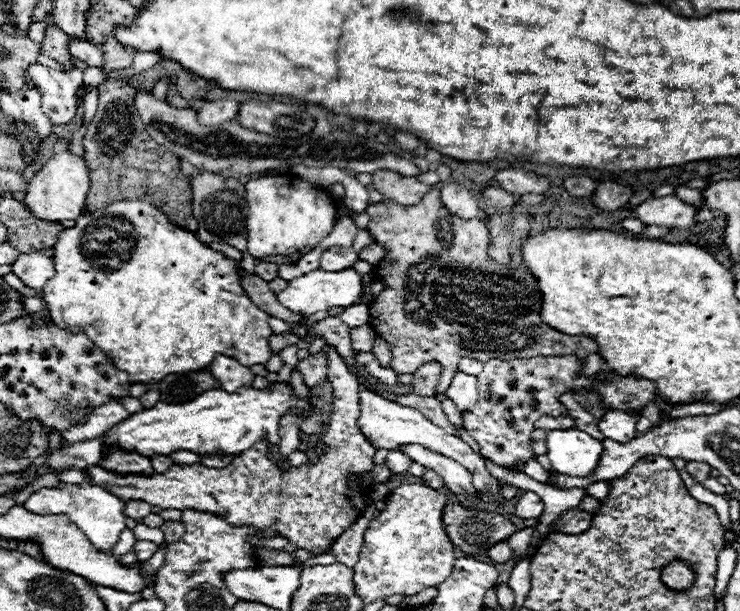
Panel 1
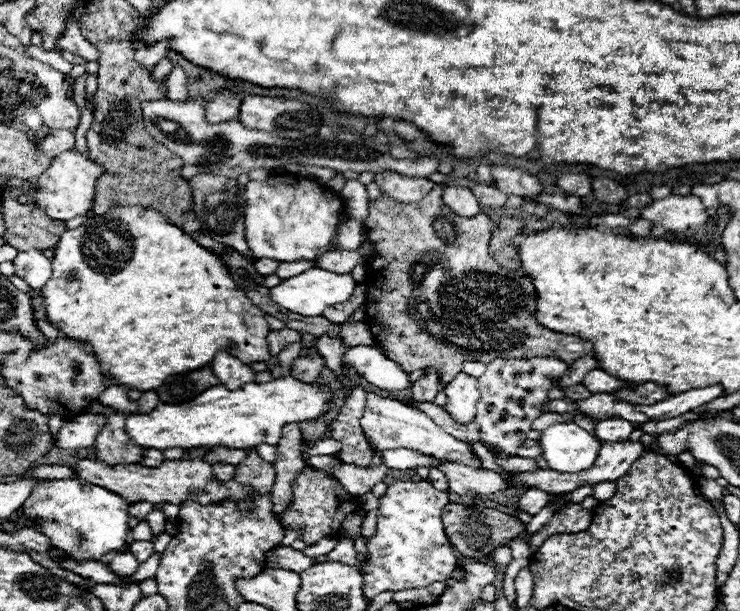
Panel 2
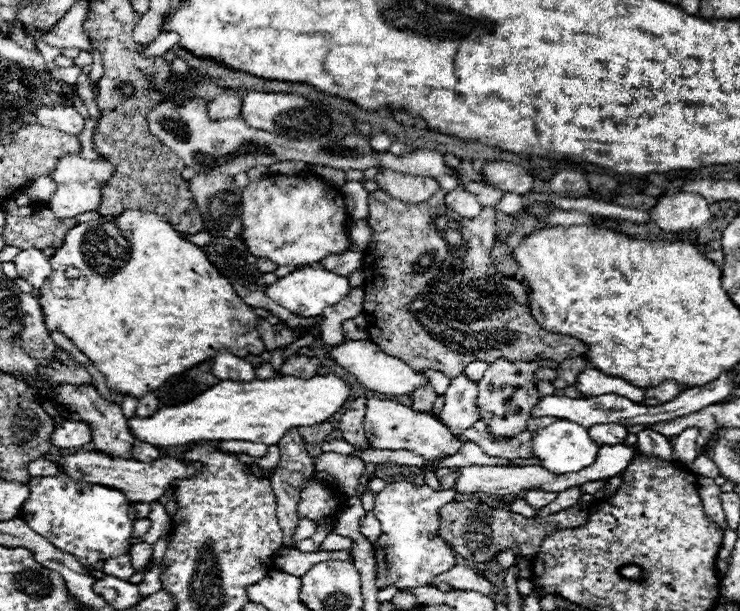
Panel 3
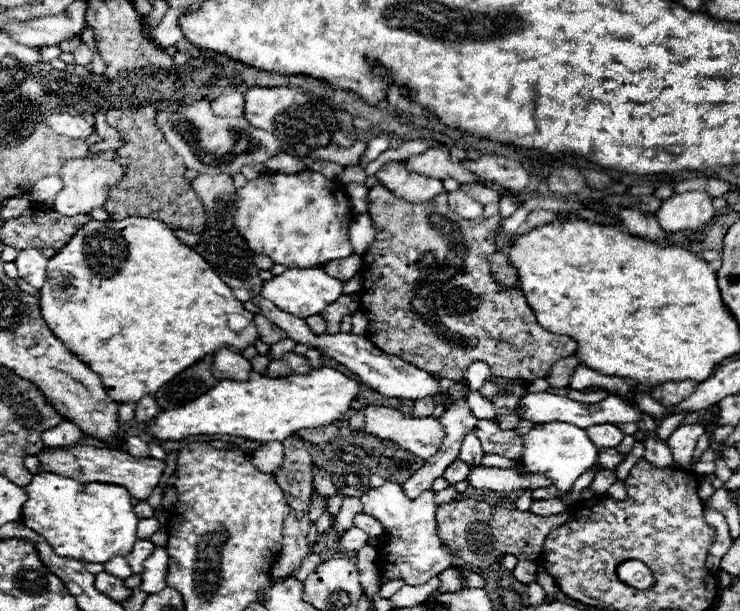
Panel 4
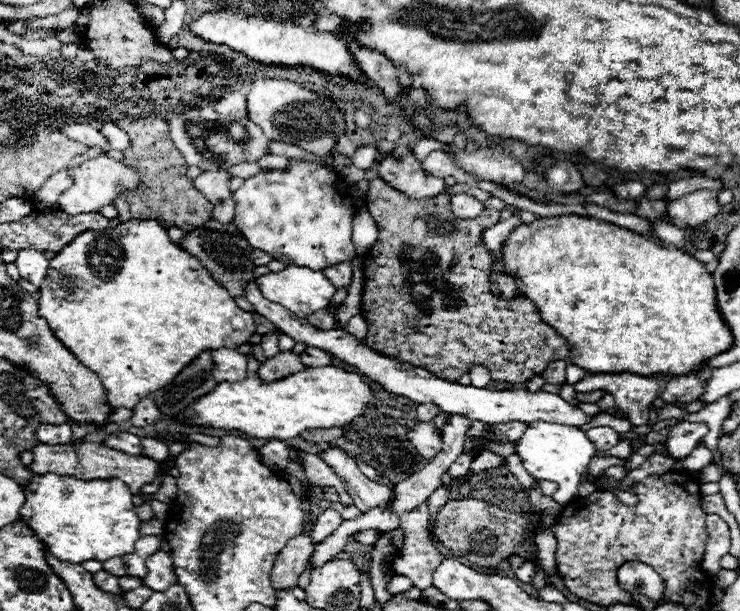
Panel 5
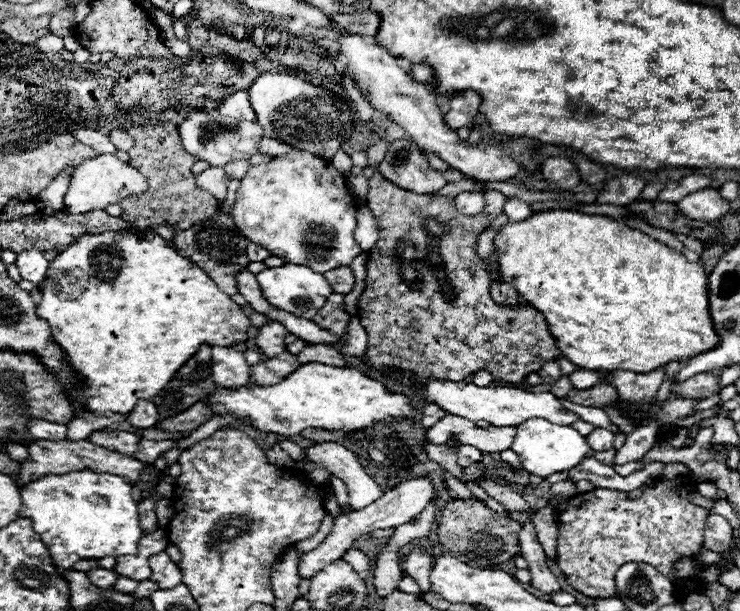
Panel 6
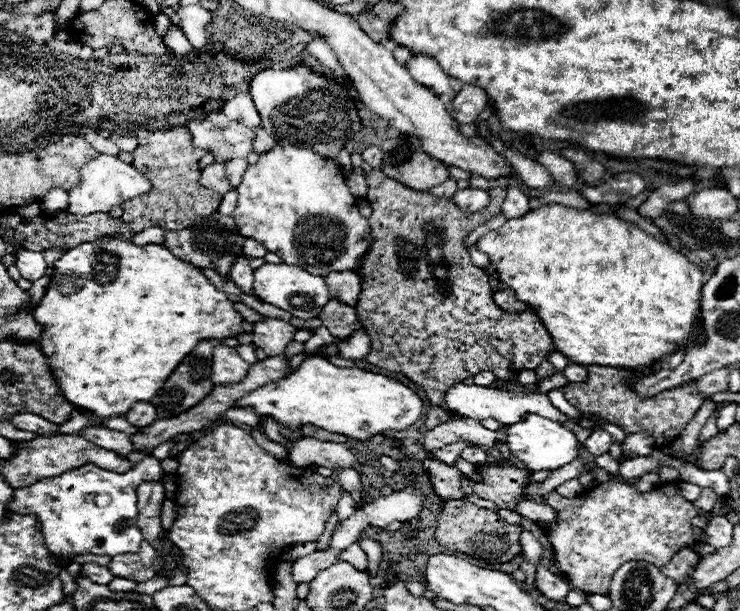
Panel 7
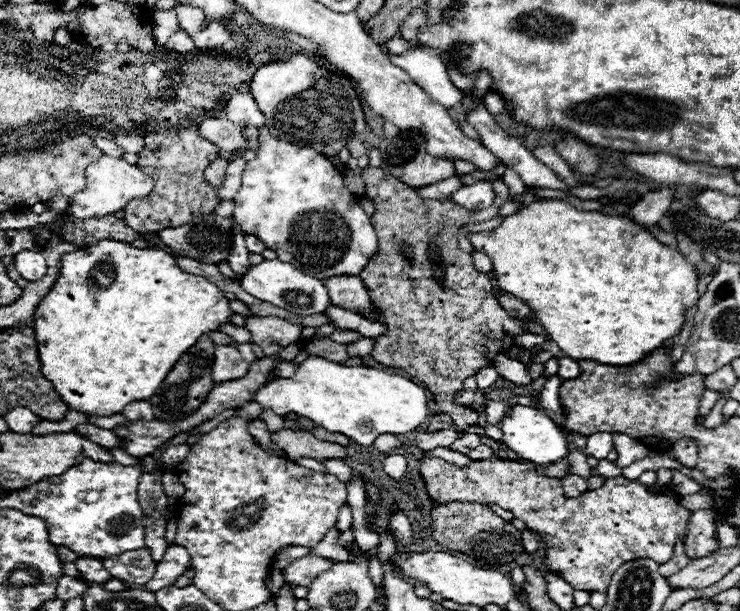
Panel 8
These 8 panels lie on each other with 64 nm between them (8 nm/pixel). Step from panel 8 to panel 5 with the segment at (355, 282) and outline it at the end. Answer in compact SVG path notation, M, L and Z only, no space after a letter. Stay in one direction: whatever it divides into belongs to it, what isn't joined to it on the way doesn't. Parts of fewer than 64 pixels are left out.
M338 262L338 264L330 266L330 268L326 268L324 274L328 276L328 280L336 288L350 286L350 282L352 282L352 262Z

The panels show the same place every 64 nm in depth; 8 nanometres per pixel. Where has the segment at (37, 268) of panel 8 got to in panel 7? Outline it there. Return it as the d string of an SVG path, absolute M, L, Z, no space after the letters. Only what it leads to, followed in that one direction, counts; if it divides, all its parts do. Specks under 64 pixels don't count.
M18 250L16 268L20 270L20 276L30 282L36 282L38 278L48 274L48 264L46 264L42 252L36 252L36 250Z

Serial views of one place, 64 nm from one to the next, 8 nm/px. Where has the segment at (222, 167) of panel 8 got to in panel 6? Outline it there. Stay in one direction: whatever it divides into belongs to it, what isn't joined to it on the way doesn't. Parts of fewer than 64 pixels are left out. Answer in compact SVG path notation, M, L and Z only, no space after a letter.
M208 168L196 176L196 186L200 186L202 190L206 190L208 194L212 194L218 200L220 212L222 212L222 204L226 200L228 182L230 182L230 178L226 176L224 168Z

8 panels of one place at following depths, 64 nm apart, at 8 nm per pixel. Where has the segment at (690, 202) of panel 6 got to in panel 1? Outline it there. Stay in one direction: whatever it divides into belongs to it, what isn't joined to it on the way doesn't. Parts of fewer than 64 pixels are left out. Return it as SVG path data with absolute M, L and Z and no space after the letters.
M676 196L648 198L634 208L634 216L650 226L670 226L670 228L690 228L694 224L696 210L684 204Z

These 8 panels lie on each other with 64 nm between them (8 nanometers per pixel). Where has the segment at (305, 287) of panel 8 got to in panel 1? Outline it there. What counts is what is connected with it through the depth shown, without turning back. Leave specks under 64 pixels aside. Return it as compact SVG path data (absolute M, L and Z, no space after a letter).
M352 268L340 270L340 272L324 272L324 270L312 270L300 278L294 278L288 282L288 288L280 294L276 294L278 302L292 312L302 314L314 314L328 308L348 308L356 304L356 300L362 296L362 276Z

